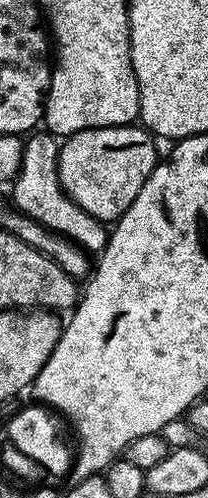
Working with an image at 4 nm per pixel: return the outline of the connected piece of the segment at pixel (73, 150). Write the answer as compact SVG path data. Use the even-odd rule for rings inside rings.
M123 124L82 130L60 144L58 178L64 192L86 214L105 222L119 220L158 163L153 133L143 126Z

